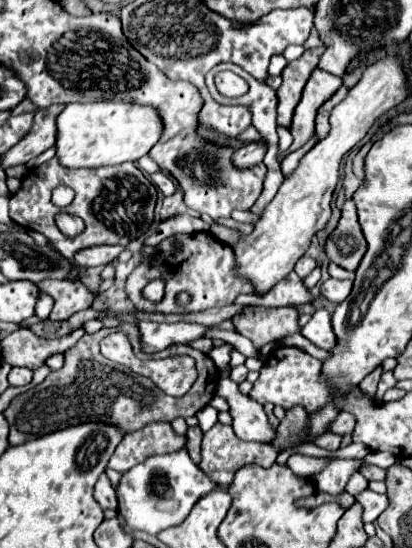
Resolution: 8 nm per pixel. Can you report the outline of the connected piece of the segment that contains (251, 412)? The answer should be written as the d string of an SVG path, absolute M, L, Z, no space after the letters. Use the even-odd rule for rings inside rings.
M221 379L217 385L217 395L229 401L233 429L239 439L263 443L271 443L275 439L275 431L269 427L263 405L255 403L253 399L247 399L247 395L241 395L237 391L237 383L233 383L231 379Z

